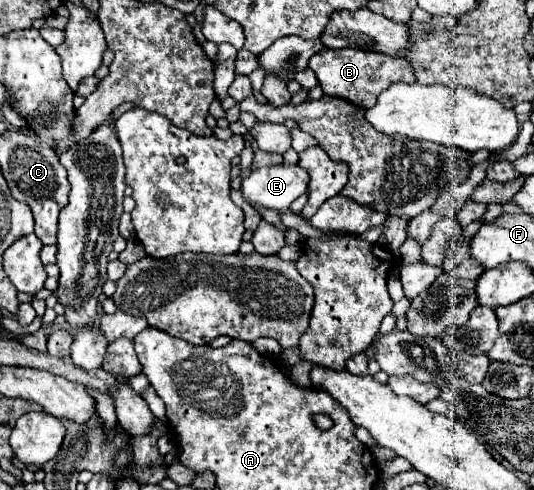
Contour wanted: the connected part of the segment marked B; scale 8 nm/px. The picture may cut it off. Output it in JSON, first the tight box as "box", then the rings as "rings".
{"box":[309,48,415,108],"rings":[[[323,48],[309,60],[309,68],[317,74],[325,94],[347,98],[361,108],[371,108],[375,104],[377,94],[383,92],[391,82],[399,80],[407,84],[415,82],[415,74],[407,60],[379,52],[363,52],[355,48],[341,48],[341,50]]]}

